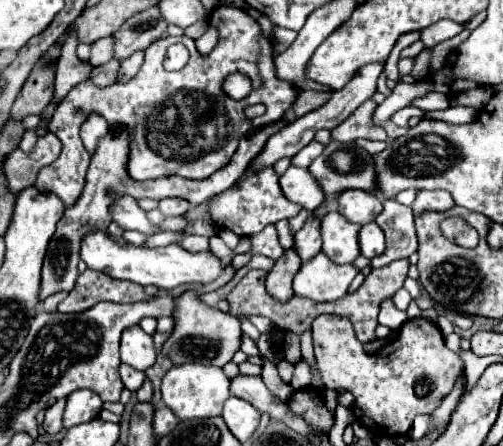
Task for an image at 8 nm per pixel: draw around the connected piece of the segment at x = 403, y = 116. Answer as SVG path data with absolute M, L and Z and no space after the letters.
M407 106L405 110L399 110L399 112L395 112L393 116L391 116L391 120L397 124L397 126L407 126L407 122L409 122L409 118L411 116L417 116L417 118L423 118L423 110L419 110L419 108L413 108L413 106Z

